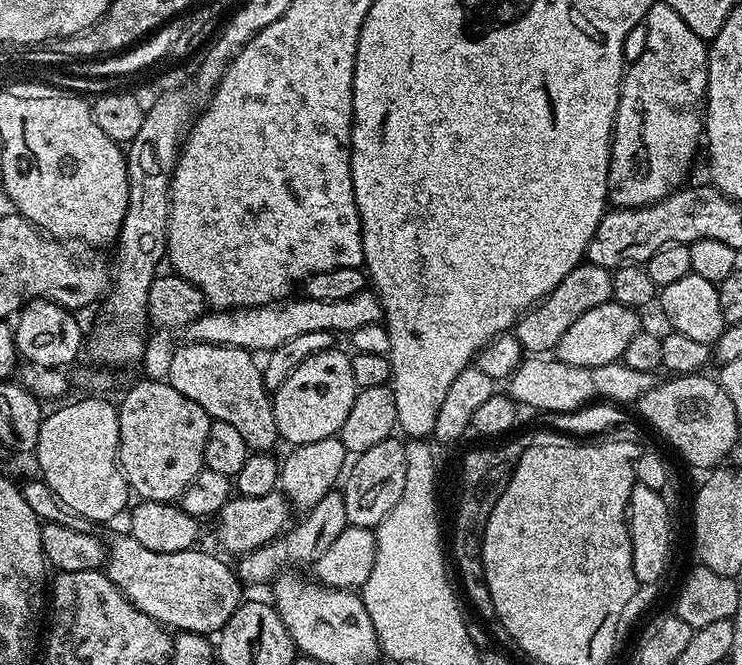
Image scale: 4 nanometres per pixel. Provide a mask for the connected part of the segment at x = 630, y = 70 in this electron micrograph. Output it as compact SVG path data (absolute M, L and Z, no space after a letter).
M662 2L650 6L644 18L644 49L636 61L627 65L624 82L620 86L620 101L616 111L616 121L612 127L612 161L608 167L608 199L617 208L645 208L648 204L669 196L685 183L692 159L696 156L696 135L701 135L702 124L699 119L691 120L682 109L688 100L705 99L708 91L708 44L677 12L670 10Z

